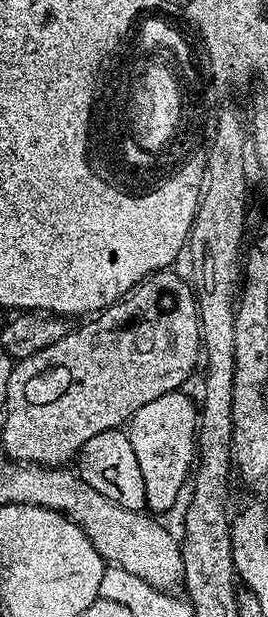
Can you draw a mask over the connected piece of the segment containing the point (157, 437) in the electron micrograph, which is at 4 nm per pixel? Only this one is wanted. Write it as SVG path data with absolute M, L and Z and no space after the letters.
M176 390L161 394L161 398L153 398L153 402L145 402L135 411L129 421L129 435L133 452L137 454L137 460L141 462L141 470L147 486L147 508L152 513L167 512L175 504L183 483L188 483L192 475L191 463L197 460L197 406L190 398L184 395L185 392Z

